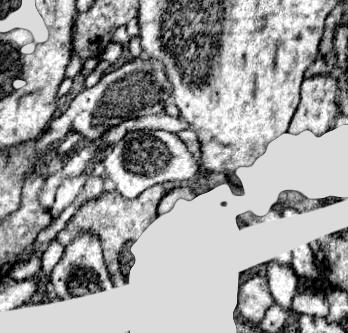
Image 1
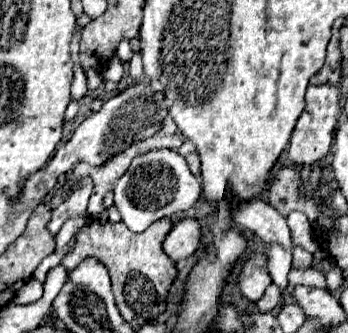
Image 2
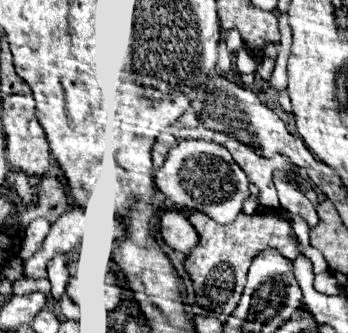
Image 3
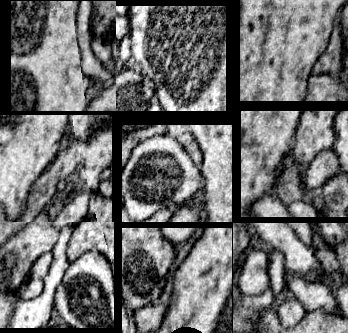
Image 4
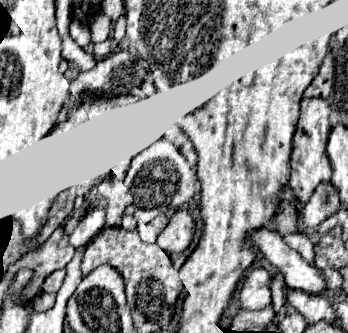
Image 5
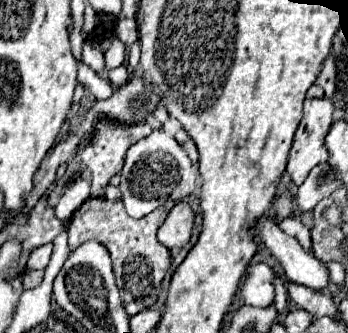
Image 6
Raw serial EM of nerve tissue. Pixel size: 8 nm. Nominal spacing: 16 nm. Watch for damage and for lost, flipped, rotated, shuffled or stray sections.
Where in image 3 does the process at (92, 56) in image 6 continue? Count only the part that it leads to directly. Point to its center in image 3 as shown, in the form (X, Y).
(264, 67)

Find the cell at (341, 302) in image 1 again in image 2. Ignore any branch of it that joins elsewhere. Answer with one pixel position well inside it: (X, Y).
(335, 277)

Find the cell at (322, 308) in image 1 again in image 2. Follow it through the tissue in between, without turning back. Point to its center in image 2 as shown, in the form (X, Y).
(314, 278)

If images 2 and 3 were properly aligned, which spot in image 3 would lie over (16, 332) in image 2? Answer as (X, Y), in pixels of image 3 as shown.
(337, 323)

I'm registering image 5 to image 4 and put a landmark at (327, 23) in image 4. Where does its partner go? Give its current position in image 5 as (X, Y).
(320, 48)

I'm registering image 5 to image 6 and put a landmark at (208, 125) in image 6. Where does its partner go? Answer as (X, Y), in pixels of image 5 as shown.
(204, 123)

